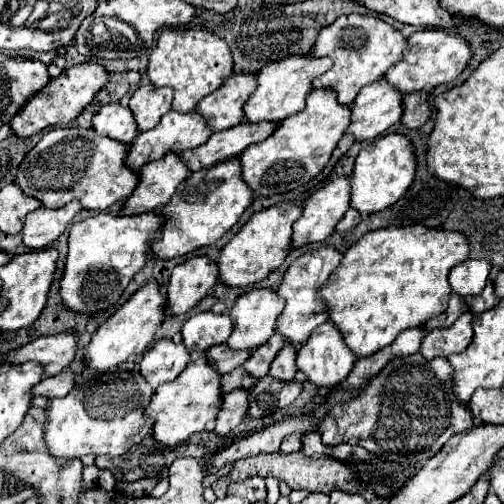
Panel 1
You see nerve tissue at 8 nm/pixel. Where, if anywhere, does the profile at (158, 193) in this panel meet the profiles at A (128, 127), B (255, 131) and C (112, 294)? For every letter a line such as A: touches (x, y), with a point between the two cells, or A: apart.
A: apart
B: touches (184, 162)
C: touches (138, 213)

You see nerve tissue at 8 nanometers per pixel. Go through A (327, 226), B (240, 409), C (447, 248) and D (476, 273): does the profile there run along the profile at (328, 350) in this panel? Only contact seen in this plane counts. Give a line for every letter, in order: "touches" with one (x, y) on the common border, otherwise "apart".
A: apart
B: apart
C: touches (343, 337)
D: apart

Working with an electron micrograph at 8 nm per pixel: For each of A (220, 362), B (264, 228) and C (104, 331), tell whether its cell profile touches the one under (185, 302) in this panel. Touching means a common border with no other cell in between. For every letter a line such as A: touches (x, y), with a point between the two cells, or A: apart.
A: apart
B: touches (218, 270)
C: touches (166, 302)

